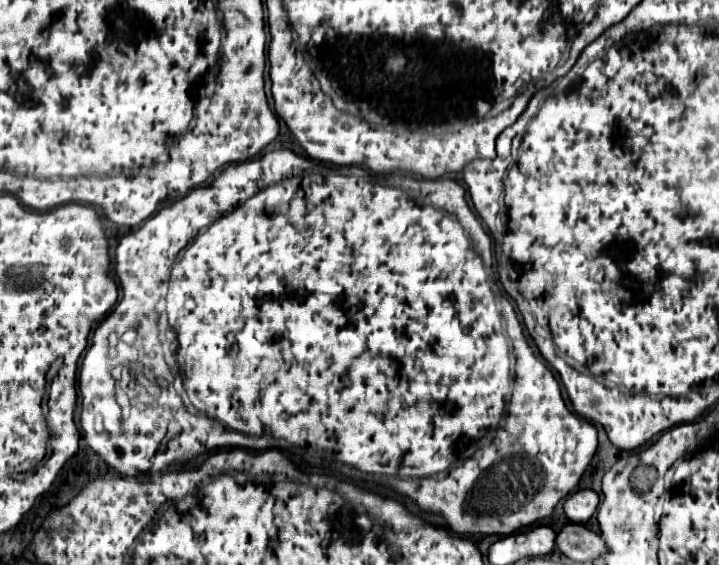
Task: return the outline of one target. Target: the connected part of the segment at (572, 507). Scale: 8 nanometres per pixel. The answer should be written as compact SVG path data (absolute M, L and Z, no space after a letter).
M577 490L575 494L571 494L565 504L563 504L563 510L565 510L565 516L571 520L571 522L587 522L595 508L599 504L599 496L593 492L593 490Z

